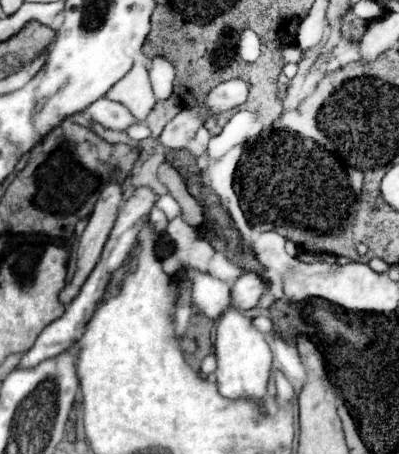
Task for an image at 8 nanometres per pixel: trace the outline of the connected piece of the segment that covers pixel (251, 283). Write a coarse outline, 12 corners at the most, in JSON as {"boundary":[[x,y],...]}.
{"boundary":[[256,271],[234,285],[234,305],[248,311],[270,289]]}

